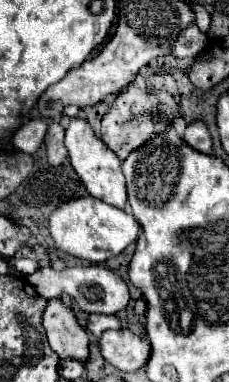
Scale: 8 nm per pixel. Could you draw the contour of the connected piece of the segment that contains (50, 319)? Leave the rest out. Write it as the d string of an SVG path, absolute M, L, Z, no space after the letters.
M50 299L44 311L44 329L50 347L60 359L88 359L88 335L78 325L74 309L62 299Z

